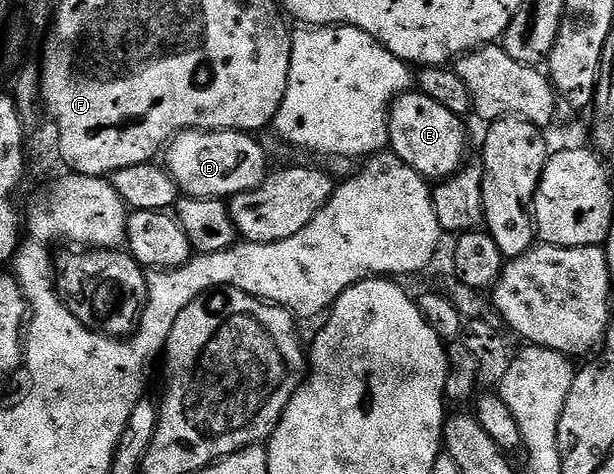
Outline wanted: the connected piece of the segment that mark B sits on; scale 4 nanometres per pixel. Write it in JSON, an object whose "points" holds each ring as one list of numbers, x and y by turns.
{"points":[[191,128,179,132,165,149,164,167,187,196,220,200,252,191,266,179,270,166,263,148,245,132,208,132]]}

